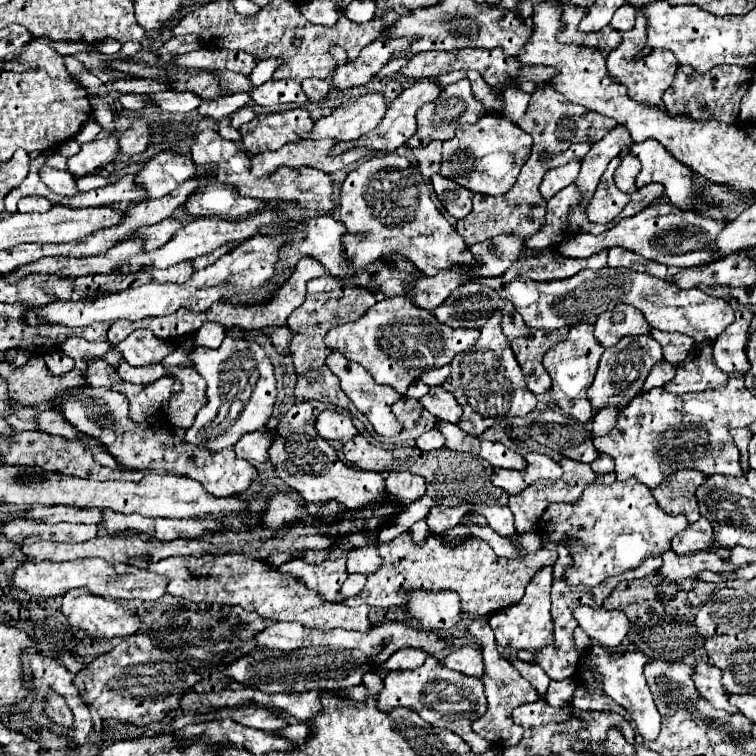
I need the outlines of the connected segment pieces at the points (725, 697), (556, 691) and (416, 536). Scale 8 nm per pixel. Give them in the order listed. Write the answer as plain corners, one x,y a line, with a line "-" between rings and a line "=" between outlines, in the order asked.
699,662
695,666
695,686
701,692
701,696
705,696
705,700
709,700
715,708
721,708
727,712
737,712
729,704
729,694
725,692
725,688
721,684
721,676
723,676
723,672
713,664
=
573,678
561,680
561,682
551,682
549,688
547,688
547,694
543,696
543,700
545,700
547,704
553,704
553,706
571,704
575,688
577,688
577,686
575,686
575,680
573,680
=
421,520
421,522
415,522
415,526
409,530
409,534
411,534
413,542
421,546
421,544
431,536
431,530
429,530
427,522
425,522
425,520

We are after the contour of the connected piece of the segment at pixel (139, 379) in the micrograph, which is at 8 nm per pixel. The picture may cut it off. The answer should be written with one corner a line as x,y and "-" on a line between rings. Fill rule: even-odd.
125,360
119,364
117,368
117,374
127,380
127,382
133,382
133,384
149,384
149,382
155,382
159,380
161,376
167,374
167,370
161,366
161,364
149,364
149,366
141,366
141,368
133,368
129,366

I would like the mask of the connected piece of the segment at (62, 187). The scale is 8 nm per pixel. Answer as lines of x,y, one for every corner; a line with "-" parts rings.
43,166
39,170
41,180
55,192
55,194
63,194
63,196
75,196
77,188
75,188
75,178
69,172
61,172
49,166

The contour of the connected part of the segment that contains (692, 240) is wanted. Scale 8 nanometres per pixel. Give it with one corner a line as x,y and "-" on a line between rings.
651,204
639,214
631,218
623,218
615,228
607,230
605,234
575,234
571,238
565,238
553,252
553,256
565,256
565,258
587,258
601,250
609,250
613,246
637,252
639,256
645,256
645,260
659,262
665,266
677,266
677,268
691,268
699,264
707,264
715,252
713,242
725,222
717,222
711,218
697,216
689,210
679,210
673,204

